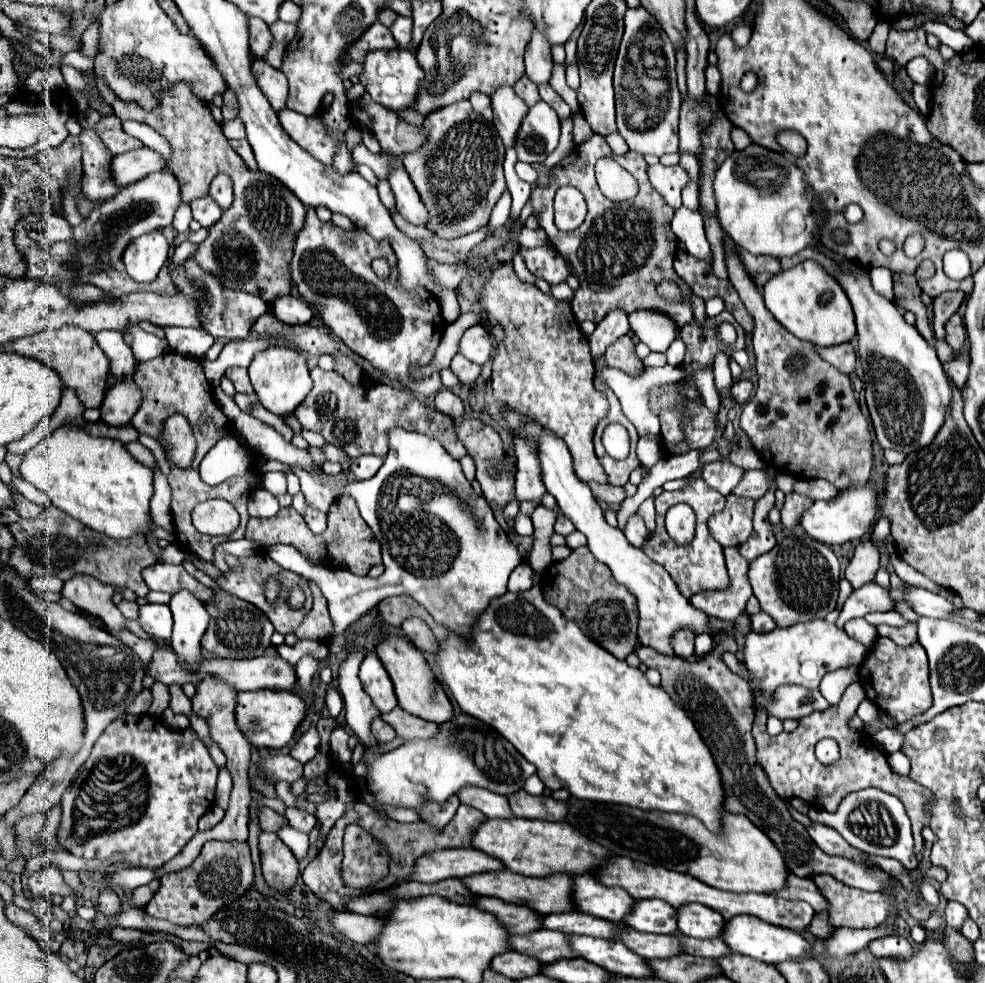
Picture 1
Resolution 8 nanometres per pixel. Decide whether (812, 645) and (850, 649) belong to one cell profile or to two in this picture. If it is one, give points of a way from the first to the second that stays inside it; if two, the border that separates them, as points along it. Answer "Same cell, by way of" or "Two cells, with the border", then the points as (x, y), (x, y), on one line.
Same cell, by way of (831, 655)

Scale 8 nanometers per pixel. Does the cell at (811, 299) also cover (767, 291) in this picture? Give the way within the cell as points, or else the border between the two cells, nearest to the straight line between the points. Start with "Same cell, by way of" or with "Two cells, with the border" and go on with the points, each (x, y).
Same cell, by way of (809, 296)

